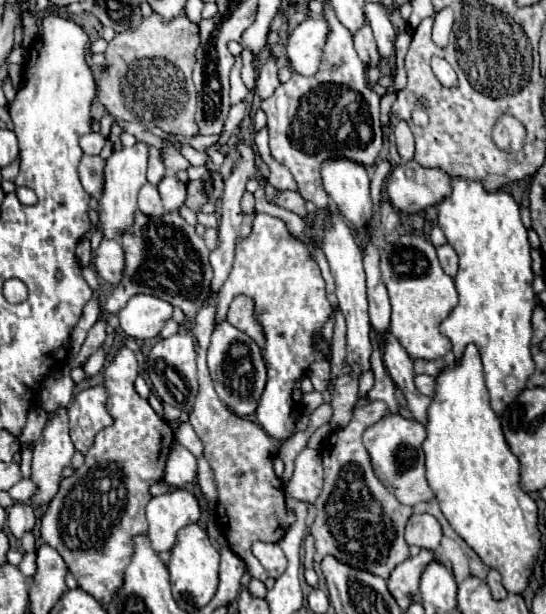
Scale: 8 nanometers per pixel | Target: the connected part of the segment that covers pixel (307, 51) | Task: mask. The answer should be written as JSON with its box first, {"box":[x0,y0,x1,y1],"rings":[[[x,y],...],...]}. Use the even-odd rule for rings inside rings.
{"box":[286,16,330,76],"rings":[[[308,16],[290,32],[286,54],[290,58],[290,66],[296,72],[304,76],[312,76],[318,70],[328,32],[330,32],[330,26],[322,16],[318,18]]]}

